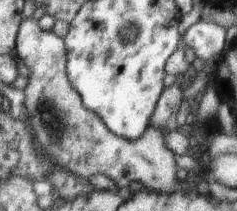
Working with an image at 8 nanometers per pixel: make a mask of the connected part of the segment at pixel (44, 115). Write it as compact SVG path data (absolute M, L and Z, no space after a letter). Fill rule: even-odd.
M27 19L22 22L18 44L16 46L16 55L24 62L29 69L28 83L23 86L25 93L26 116L23 118L27 123L32 138L34 138L36 152L46 156L53 166L67 168L67 170L80 178L90 178L96 174L104 174L112 184L120 191L126 192L130 182L141 182L145 189L154 192L166 192L170 194L178 190L178 180L176 172L179 170L178 164L174 159L174 152L166 146L166 134L160 128L152 128L148 124L146 132L136 138L129 140L122 138L102 122L102 118L96 112L89 110L85 106L81 95L73 87L68 77L68 58L64 52L64 40L56 36L50 30L42 30L38 21Z

